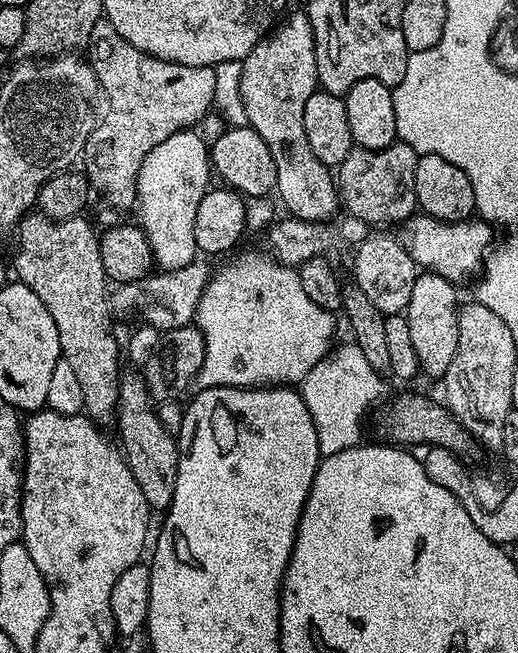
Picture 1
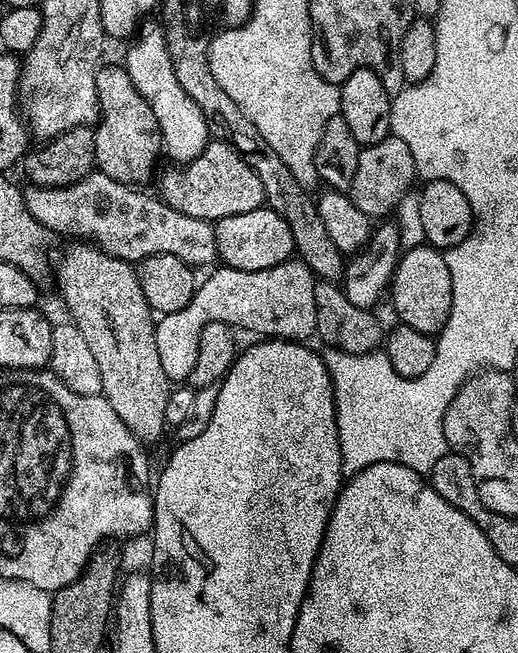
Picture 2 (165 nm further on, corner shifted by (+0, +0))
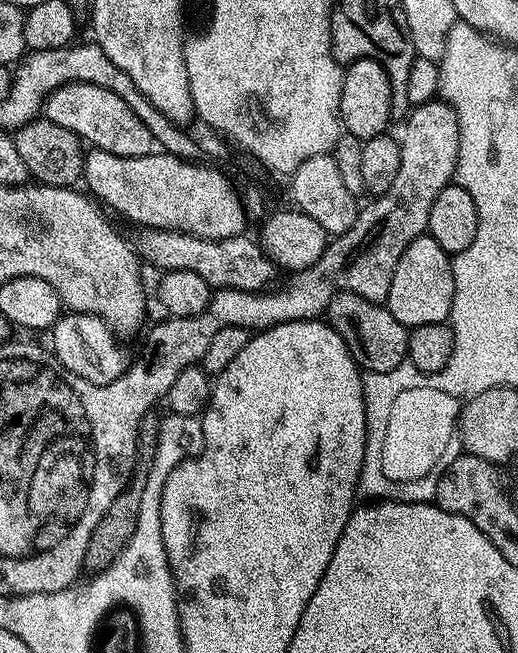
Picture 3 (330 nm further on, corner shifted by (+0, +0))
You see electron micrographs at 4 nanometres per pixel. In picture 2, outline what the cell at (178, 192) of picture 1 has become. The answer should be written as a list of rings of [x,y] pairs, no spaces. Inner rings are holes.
[[[156,22],[148,23],[139,25],[138,35],[131,41],[133,44],[122,60],[122,67],[134,82],[138,94],[142,94],[144,101],[152,107],[152,113],[160,127],[163,155],[168,155],[172,159],[169,161],[183,166],[198,158],[198,154],[202,154],[210,142],[206,118],[202,118],[202,110],[198,110],[198,105],[192,101],[190,94],[186,94],[186,90],[182,90],[182,85],[178,83],[178,78],[174,78],[163,27]]]

